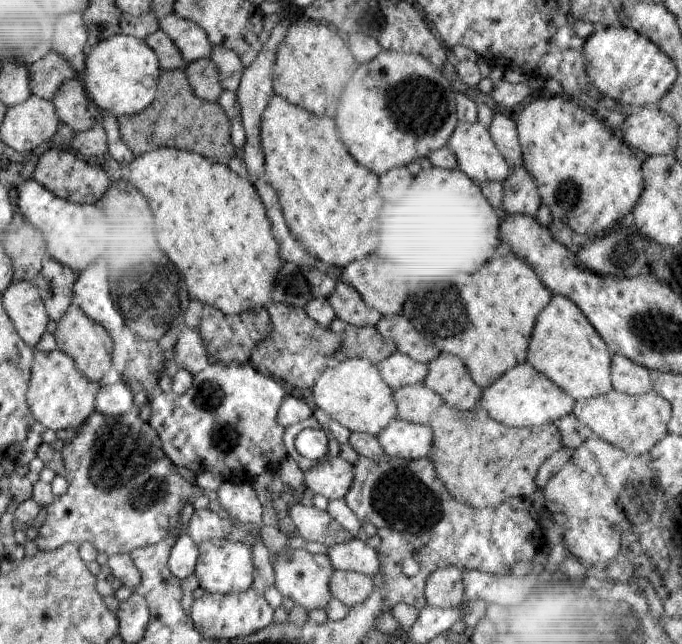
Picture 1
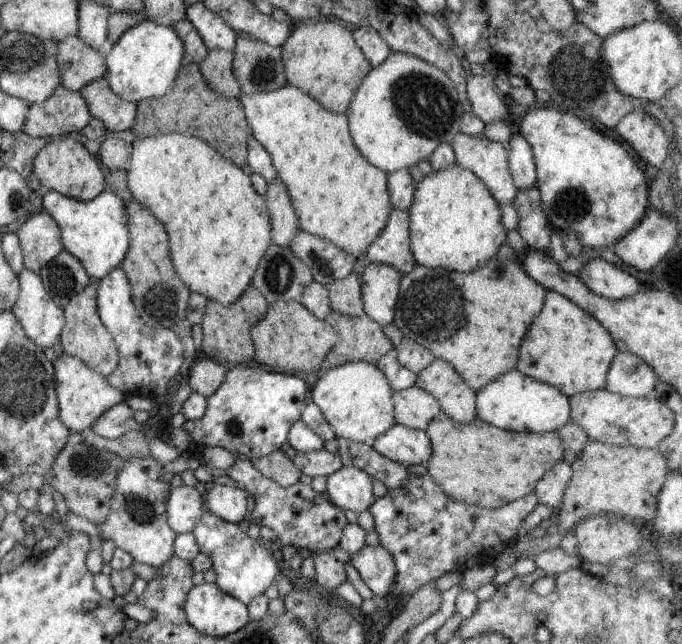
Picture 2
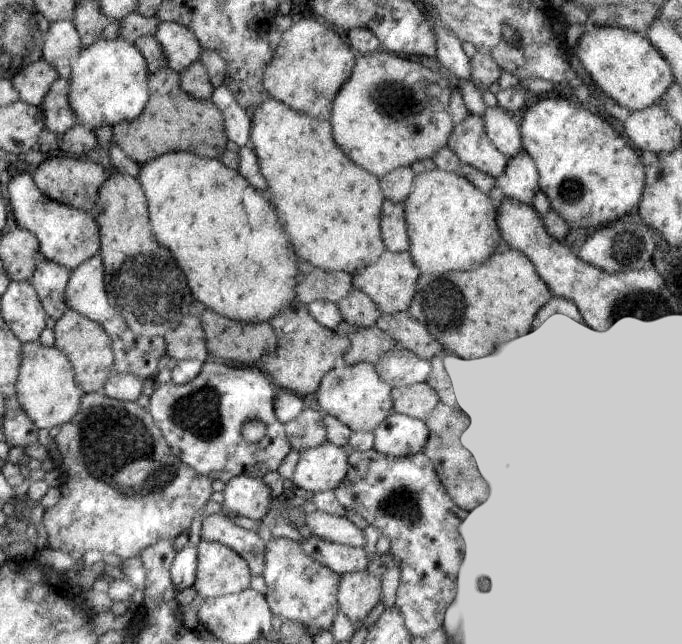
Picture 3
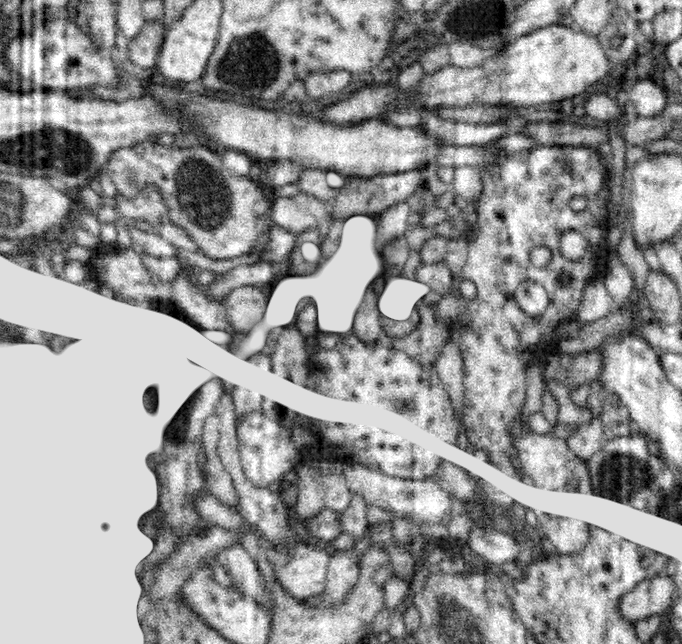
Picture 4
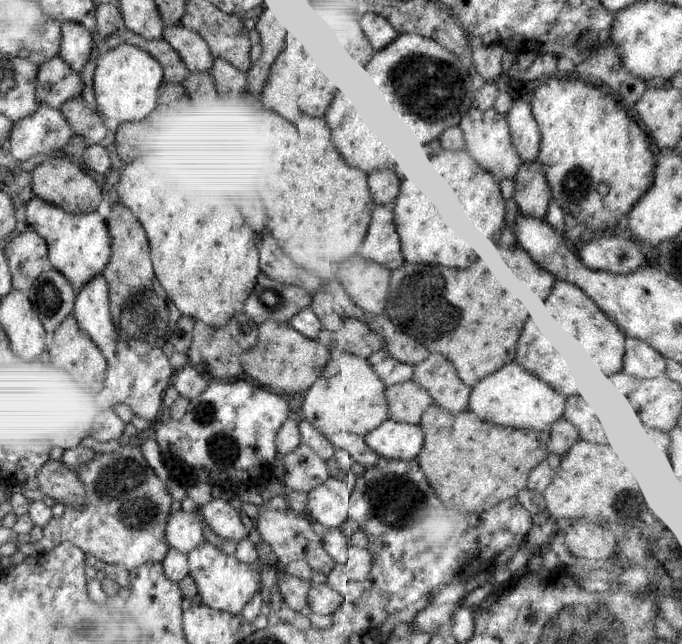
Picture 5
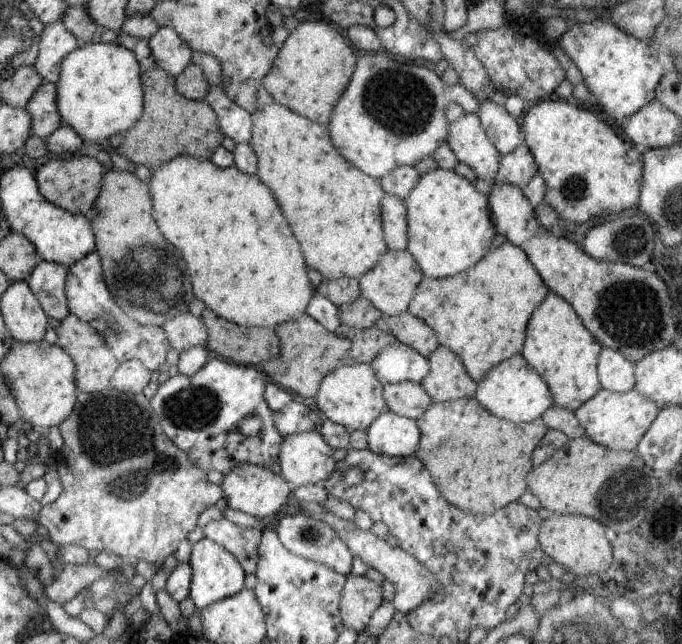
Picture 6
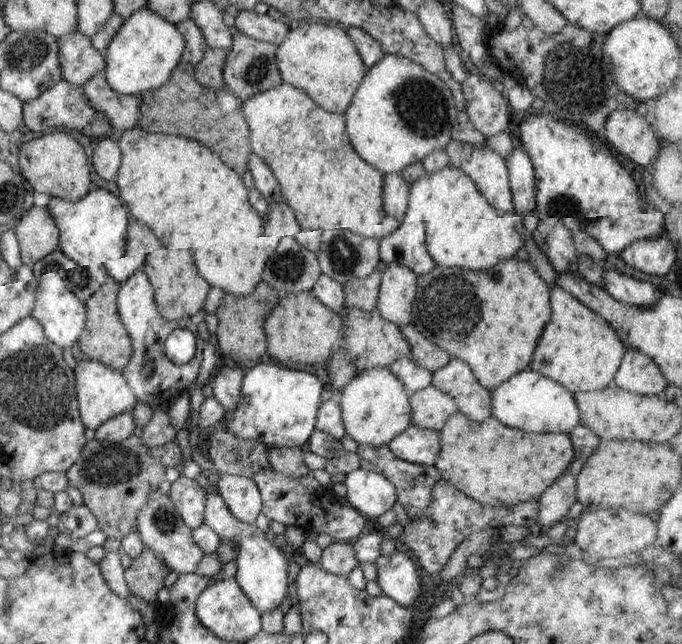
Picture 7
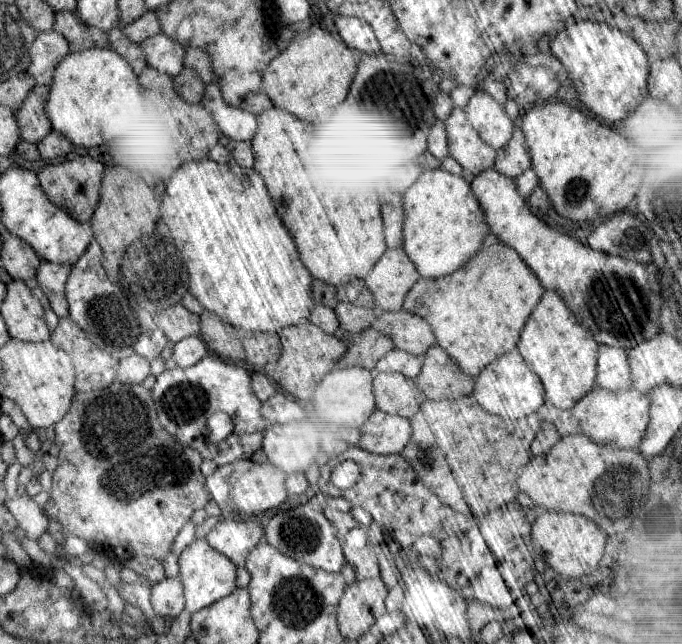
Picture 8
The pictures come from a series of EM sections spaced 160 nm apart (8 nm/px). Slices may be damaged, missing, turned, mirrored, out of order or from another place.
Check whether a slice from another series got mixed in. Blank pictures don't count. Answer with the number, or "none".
4

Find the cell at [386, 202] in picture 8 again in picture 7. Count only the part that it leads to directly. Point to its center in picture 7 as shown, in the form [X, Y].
[407, 246]

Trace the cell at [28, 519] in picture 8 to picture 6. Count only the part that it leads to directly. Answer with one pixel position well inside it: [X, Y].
[15, 501]

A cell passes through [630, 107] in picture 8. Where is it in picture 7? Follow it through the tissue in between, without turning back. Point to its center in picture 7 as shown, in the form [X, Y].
[646, 58]

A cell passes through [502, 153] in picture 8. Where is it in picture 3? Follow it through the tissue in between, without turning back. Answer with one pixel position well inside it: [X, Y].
[520, 181]

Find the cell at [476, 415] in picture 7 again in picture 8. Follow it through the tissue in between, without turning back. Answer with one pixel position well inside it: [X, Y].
[442, 379]

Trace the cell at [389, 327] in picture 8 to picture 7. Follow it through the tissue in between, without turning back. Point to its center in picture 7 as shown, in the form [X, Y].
[424, 353]

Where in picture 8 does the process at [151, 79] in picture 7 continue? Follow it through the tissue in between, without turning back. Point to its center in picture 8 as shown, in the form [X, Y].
[95, 99]

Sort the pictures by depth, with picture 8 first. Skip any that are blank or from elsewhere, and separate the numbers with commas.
8, 6, 3, 1, 5, 2, 7

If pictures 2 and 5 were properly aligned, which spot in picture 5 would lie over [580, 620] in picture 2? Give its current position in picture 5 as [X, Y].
[565, 622]

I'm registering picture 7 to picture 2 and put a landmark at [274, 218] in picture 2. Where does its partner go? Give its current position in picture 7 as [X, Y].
[262, 220]

